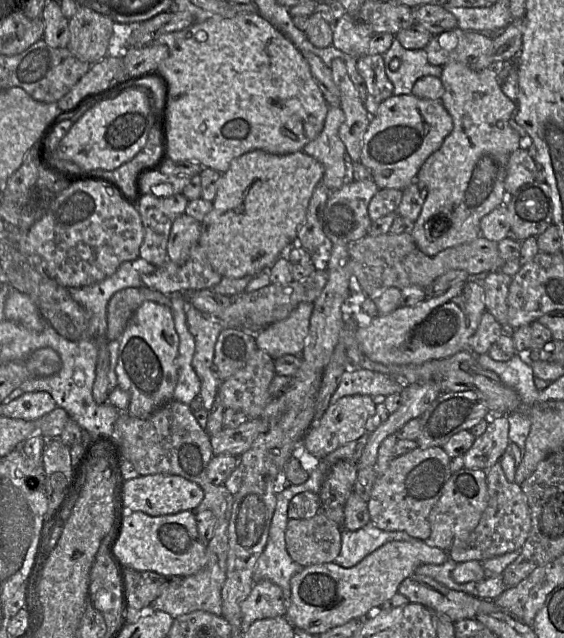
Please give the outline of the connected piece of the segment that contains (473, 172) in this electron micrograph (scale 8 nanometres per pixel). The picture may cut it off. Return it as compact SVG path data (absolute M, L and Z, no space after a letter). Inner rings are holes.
M453 61L442 66L440 80L444 87L441 101L453 119L453 129L441 147L422 164L417 174L418 187L426 189L427 196L418 219L410 229L417 247L428 256L471 242L480 236L483 217L505 203L508 196L505 180L509 158L524 143L510 125L510 119L515 117L517 103L503 93L498 83L498 74L489 69L472 70L463 63Z

